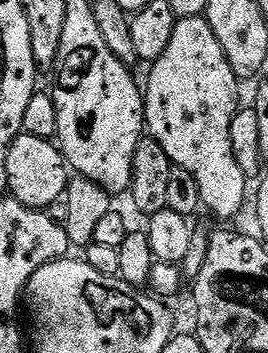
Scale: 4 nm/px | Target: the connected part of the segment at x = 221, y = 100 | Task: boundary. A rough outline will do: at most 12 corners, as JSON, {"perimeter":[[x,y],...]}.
{"perimeter":[[178,18],[143,83],[148,138],[235,218],[239,80],[211,25]]}

